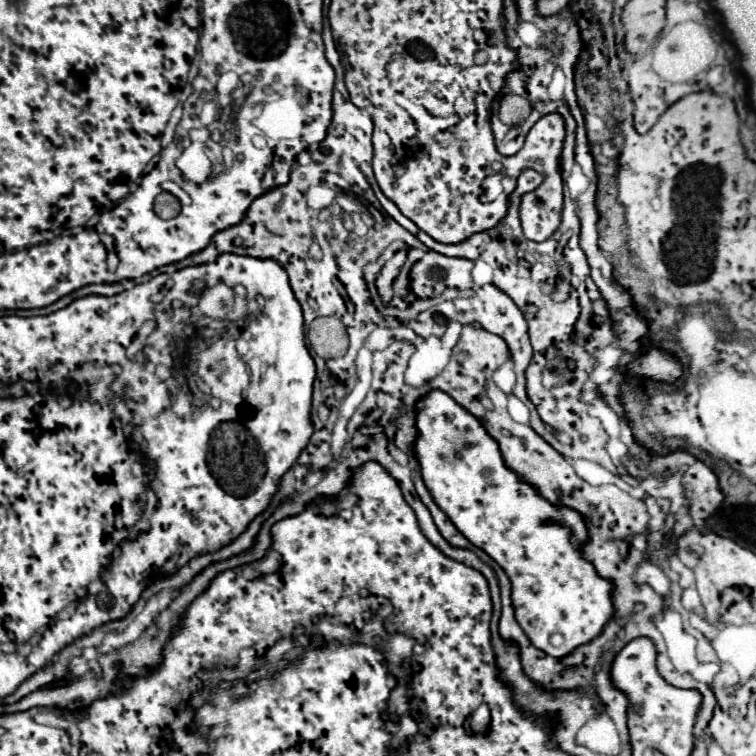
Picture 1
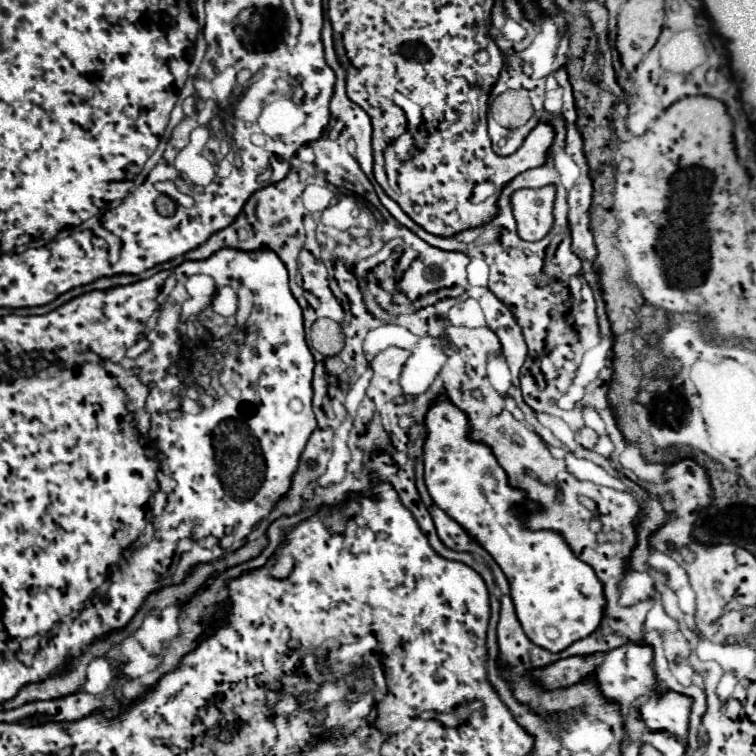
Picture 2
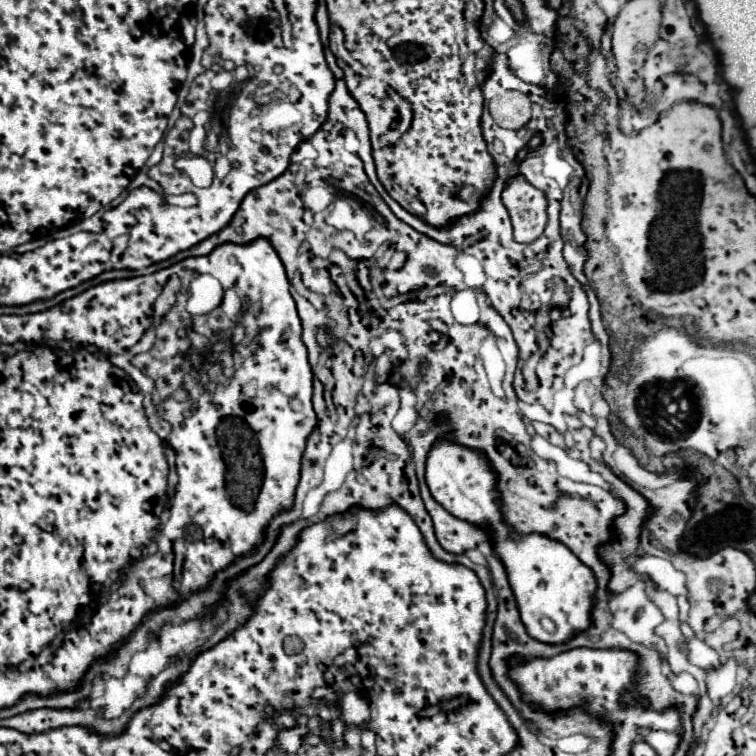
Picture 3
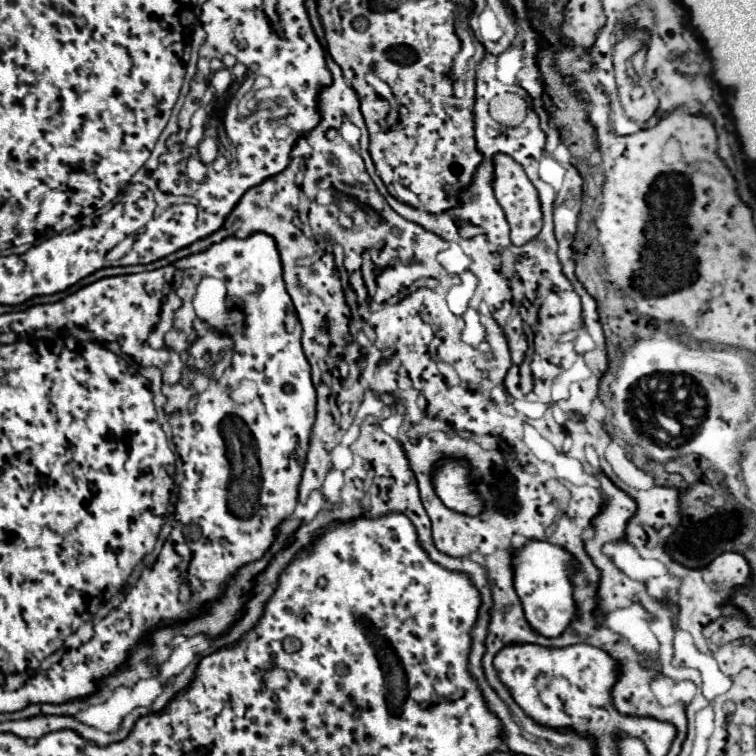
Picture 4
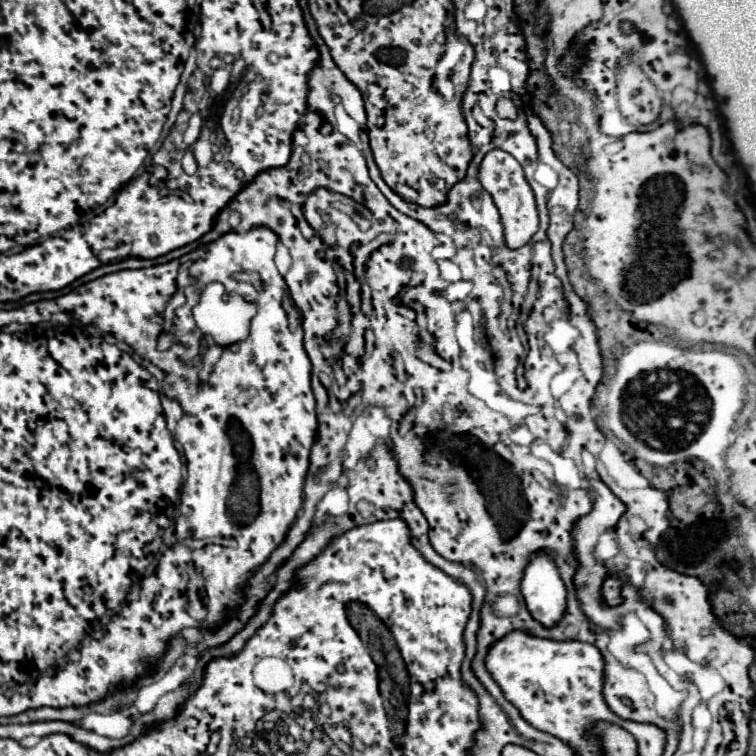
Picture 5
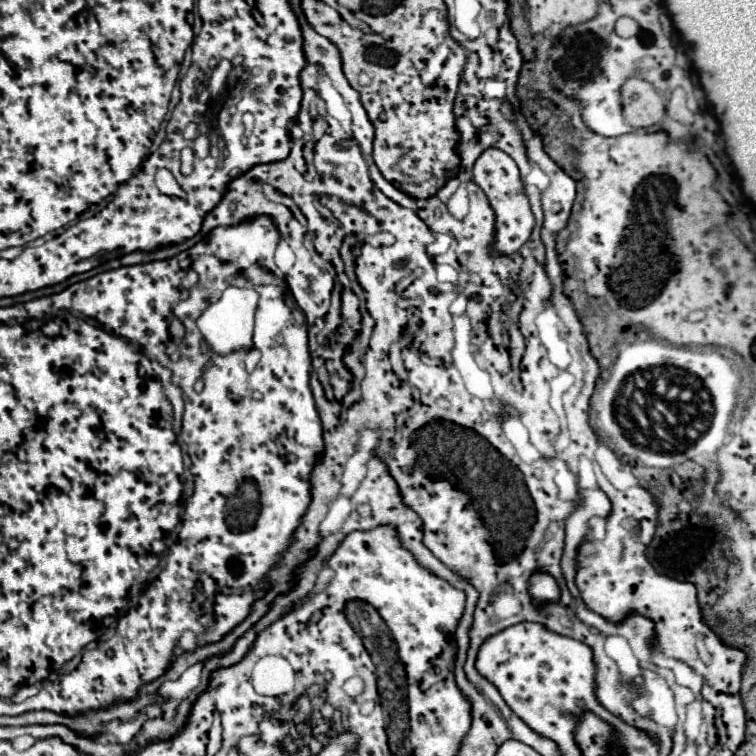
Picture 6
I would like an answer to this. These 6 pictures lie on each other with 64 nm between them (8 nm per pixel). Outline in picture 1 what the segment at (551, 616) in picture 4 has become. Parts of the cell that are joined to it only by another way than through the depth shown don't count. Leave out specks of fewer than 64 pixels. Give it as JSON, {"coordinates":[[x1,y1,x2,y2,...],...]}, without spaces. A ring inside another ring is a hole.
{"coordinates":[[432,390,426,396,422,396,416,402,416,440,414,440,414,456,422,468,422,478,426,488,430,490,432,498,436,500,436,504,446,512,446,516,452,520,452,524,456,524,456,528,478,548,482,548,492,560,496,560,504,572,508,574,510,582,512,582,512,602,516,608,516,622,524,628,526,636,532,640,532,644,536,644,536,648,540,648,542,652,546,652,548,656,568,656,568,652,572,652,572,648,578,648,580,644,588,644,588,640,594,640,596,636,600,636,600,632,604,630,604,624,608,624,608,620,612,618,612,584,608,584,608,580,604,580,596,568,592,568,592,564,588,564,588,560,584,560,584,556,580,556,580,544,584,544,584,540,588,540,588,524,584,524,584,516,580,516,580,512,576,512,574,508,562,506,562,504,552,504,548,500,544,500,540,496,540,492,536,492,536,488,532,488,532,484,520,480,520,476,516,472,512,472,502,458,500,446,496,444,496,440,492,436,488,436,486,428,480,424,480,420,476,420,466,408,462,408,454,398,450,398,446,392,442,390]]}

